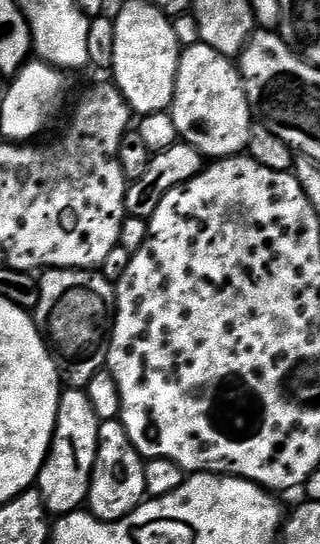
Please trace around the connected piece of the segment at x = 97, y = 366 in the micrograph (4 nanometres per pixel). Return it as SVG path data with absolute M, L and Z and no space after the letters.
M47 269L38 278L38 307L32 311L38 331L58 363L58 372L71 387L89 387L92 376L96 376L106 365L110 351L110 334L114 331L116 313L116 286L104 275L94 270L52 270Z

